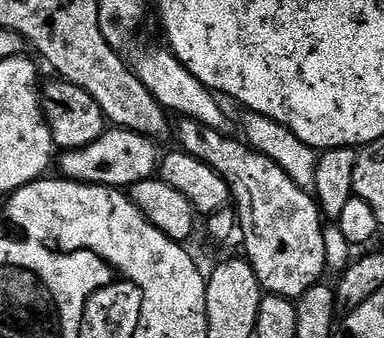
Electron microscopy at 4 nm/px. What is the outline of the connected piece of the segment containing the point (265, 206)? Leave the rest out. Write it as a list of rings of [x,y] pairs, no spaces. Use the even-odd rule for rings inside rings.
[[[179,117],[176,122],[176,134],[178,130],[177,145],[185,154],[196,156],[196,160],[200,160],[204,164],[208,164],[212,169],[219,174],[221,178],[230,185],[230,192],[232,195],[233,205],[236,207],[237,225],[240,227],[240,238],[242,234],[242,242],[246,245],[244,257],[249,262],[250,267],[256,272],[256,280],[262,286],[266,294],[275,294],[276,296],[284,296],[291,300],[297,300],[310,287],[321,283],[324,276],[322,273],[327,273],[328,267],[326,264],[326,245],[324,244],[324,236],[322,235],[324,229],[324,218],[320,213],[320,207],[313,197],[307,191],[301,190],[300,187],[292,180],[292,176],[288,176],[288,172],[284,172],[284,168],[280,168],[280,164],[276,164],[276,160],[268,160],[268,156],[264,156],[260,152],[256,152],[245,141],[239,140],[237,137],[227,136],[216,132],[212,128],[208,128],[208,124],[200,124],[200,120],[192,120],[191,118]]]

